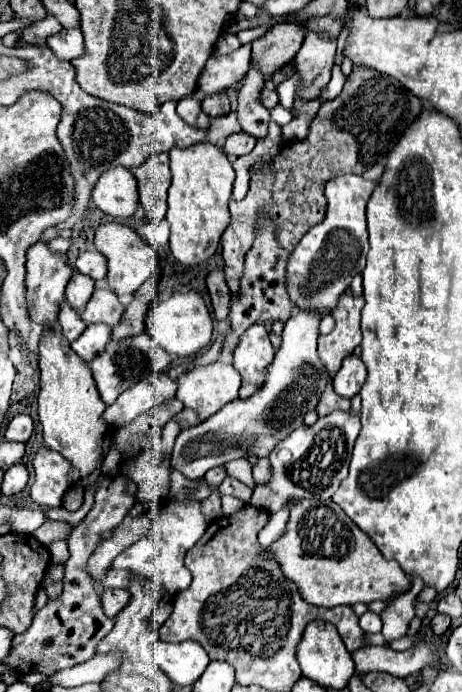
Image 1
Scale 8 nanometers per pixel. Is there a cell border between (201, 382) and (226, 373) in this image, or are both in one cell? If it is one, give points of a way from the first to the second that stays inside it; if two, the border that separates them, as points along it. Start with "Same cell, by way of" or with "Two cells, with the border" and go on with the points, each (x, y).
Same cell, by way of (213, 374)

